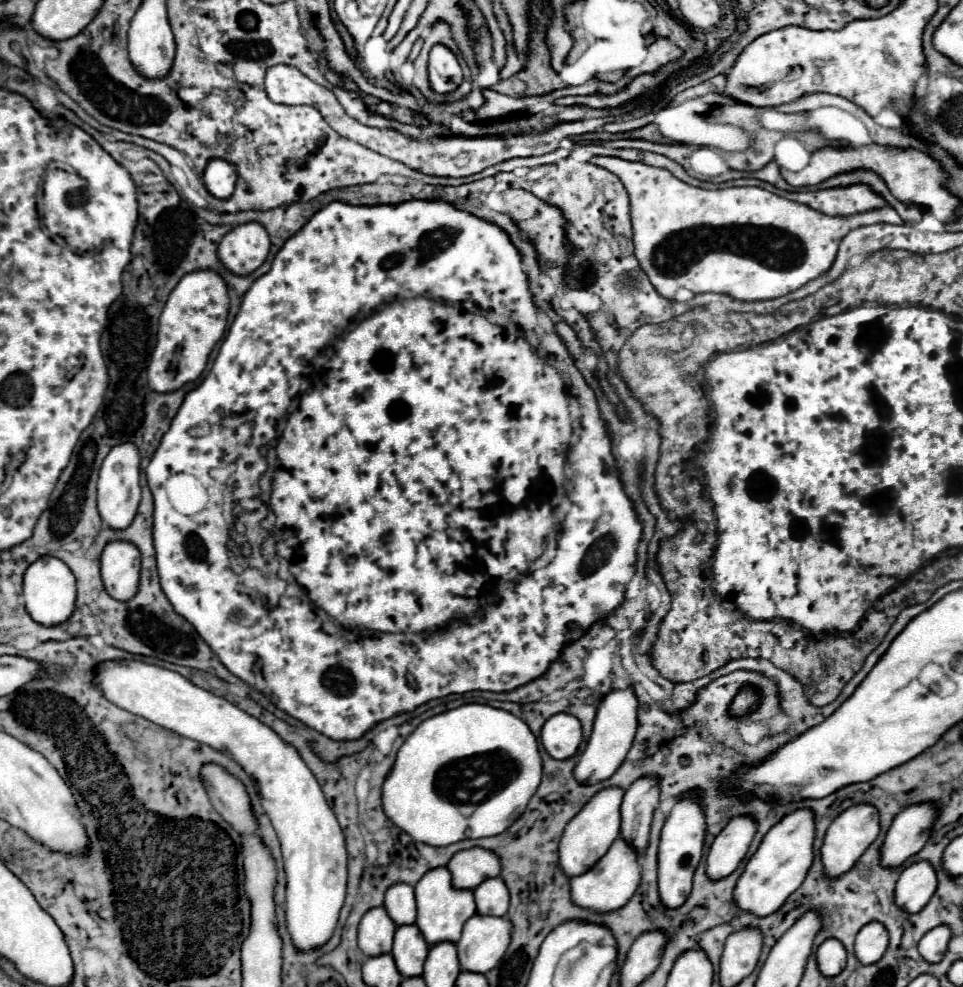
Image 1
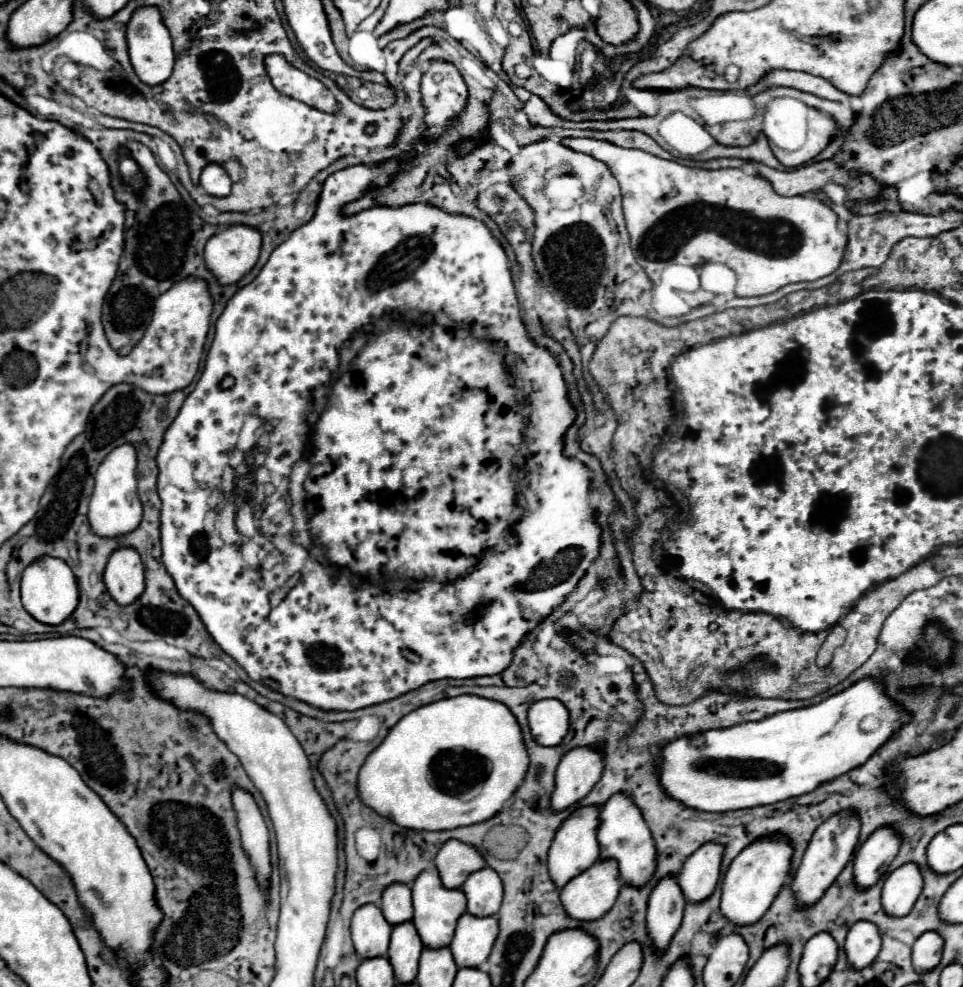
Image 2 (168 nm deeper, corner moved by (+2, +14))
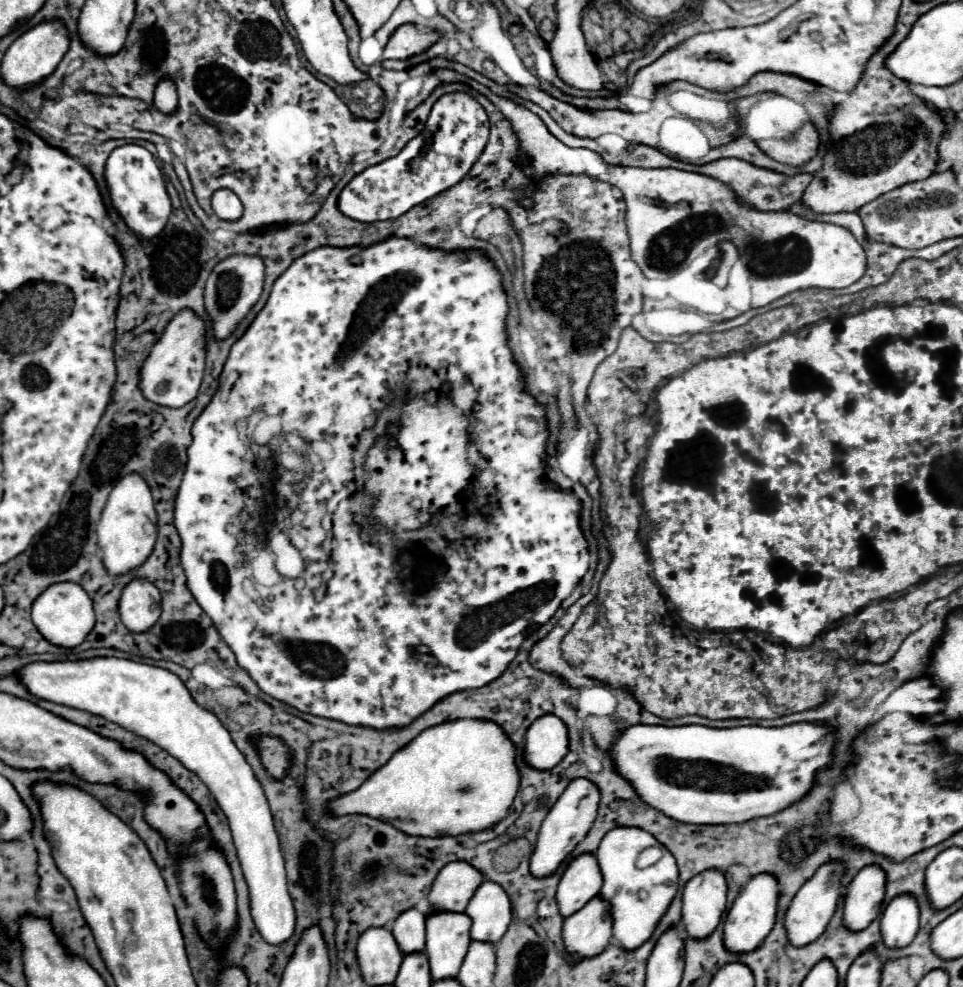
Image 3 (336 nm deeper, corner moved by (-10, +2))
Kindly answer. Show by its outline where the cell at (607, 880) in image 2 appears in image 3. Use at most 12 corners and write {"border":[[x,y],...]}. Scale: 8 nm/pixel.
{"border":[[592,898],[562,928],[570,962],[602,954],[612,938],[610,906]]}

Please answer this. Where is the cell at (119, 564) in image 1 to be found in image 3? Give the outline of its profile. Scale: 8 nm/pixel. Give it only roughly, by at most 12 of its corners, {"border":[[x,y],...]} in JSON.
{"border":[[132,580],[120,598],[120,618],[134,634],[160,618],[160,592]]}

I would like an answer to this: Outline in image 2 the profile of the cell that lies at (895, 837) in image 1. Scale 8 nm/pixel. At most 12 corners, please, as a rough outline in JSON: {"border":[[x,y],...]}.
{"border":[[882,826],[860,846],[854,880],[870,888],[900,848],[894,826]]}

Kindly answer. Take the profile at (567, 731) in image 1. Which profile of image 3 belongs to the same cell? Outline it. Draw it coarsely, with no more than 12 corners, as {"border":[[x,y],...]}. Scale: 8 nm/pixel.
{"border":[[540,716],[526,732],[524,762],[550,770],[568,754],[560,718]]}

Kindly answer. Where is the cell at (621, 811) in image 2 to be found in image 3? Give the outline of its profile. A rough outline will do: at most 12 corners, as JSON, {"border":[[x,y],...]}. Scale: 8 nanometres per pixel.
{"border":[[640,828],[602,838],[600,898],[612,940],[636,950],[678,892],[674,856],[644,870],[638,854],[664,848]]}

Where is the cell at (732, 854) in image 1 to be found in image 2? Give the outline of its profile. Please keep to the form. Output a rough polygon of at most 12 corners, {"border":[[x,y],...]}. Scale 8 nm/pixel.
{"border":[[700,846],[678,874],[690,902],[718,882],[724,846]]}

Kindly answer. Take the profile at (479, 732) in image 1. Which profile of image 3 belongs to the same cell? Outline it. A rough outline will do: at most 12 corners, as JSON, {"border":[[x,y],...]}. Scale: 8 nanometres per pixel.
{"border":[[488,720],[420,732],[326,802],[410,836],[480,832],[518,792]]}

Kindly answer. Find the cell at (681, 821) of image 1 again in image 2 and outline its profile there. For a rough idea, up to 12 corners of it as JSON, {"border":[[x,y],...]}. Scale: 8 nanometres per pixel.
{"border":[[676,876],[650,894],[648,934],[666,950],[682,922],[686,898]]}

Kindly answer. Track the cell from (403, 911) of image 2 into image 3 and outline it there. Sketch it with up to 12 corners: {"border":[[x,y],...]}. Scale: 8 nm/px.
{"border":[[410,908],[392,924],[402,954],[424,952],[426,916]]}

